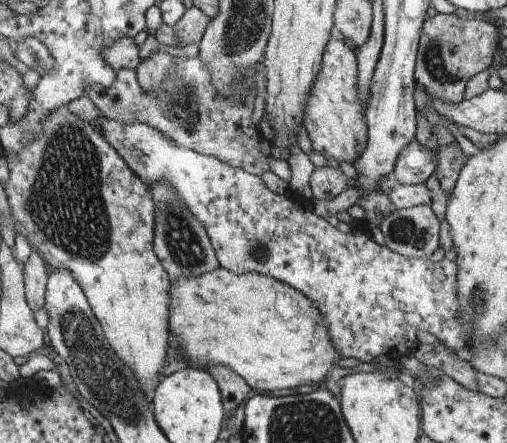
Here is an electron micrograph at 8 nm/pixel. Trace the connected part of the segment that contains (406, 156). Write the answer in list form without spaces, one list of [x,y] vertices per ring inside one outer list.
[[[413,141],[397,157],[392,177],[401,185],[424,184],[434,173],[437,164],[438,159],[431,149]]]

